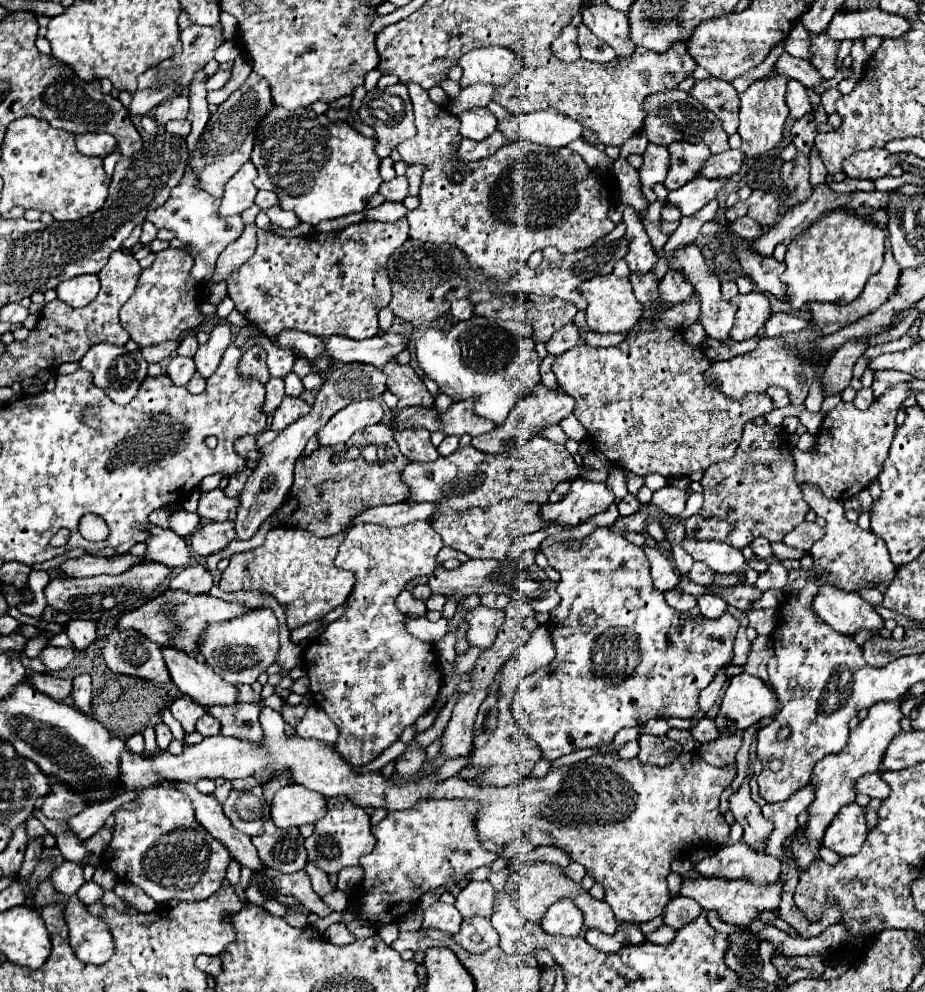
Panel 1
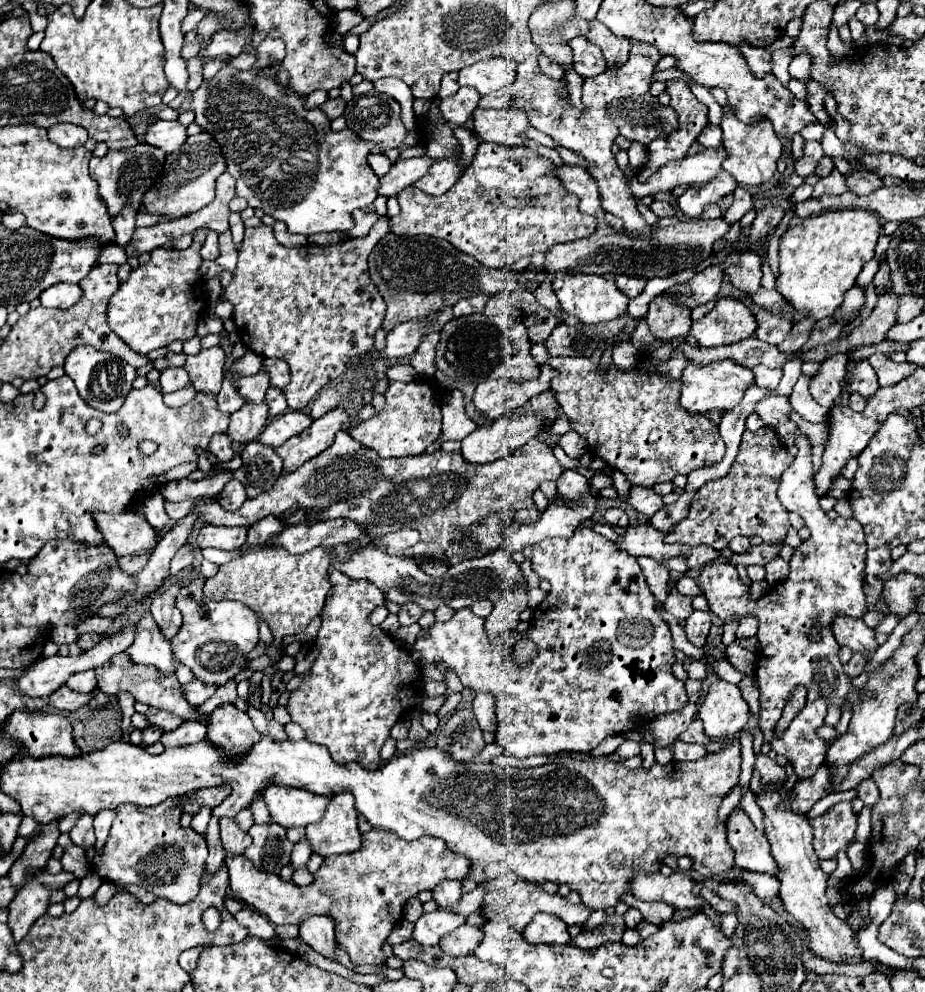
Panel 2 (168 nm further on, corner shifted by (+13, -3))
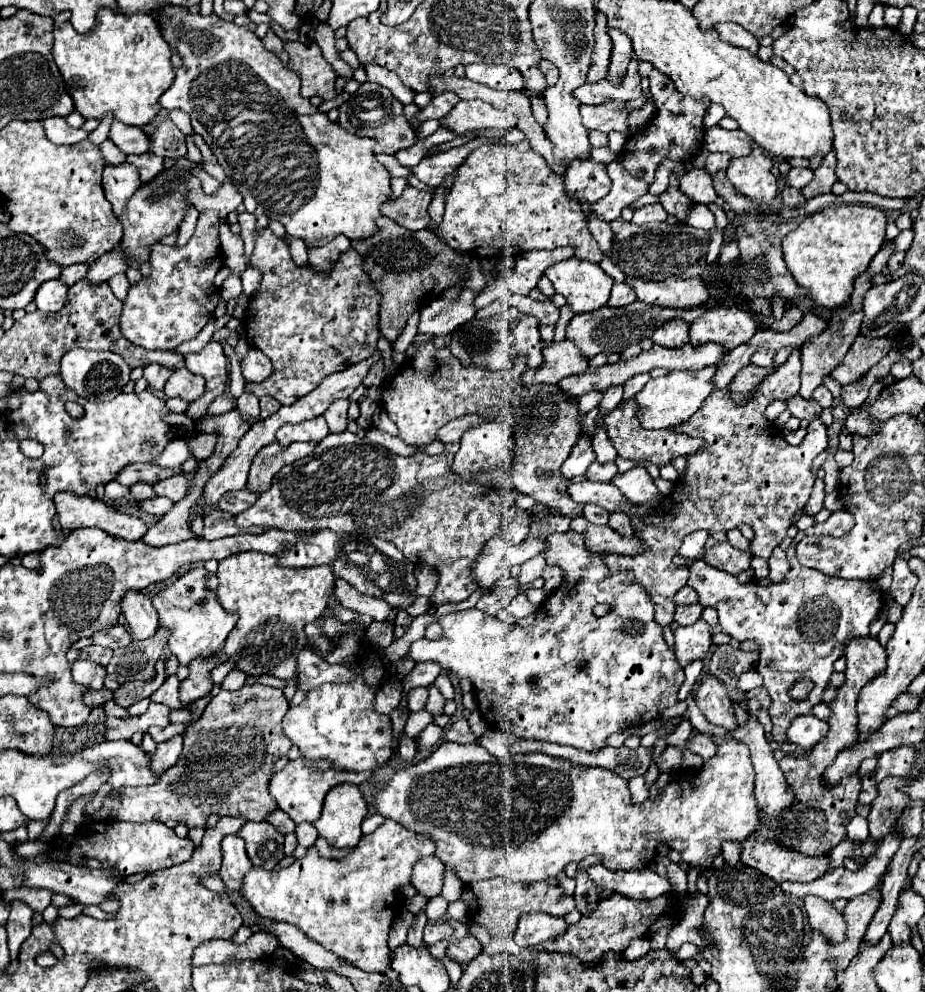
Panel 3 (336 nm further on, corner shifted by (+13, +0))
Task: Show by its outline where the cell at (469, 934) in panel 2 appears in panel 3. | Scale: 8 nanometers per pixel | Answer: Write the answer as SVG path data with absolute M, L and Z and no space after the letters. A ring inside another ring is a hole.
M466 935L460 941L452 941L446 949L446 955L458 963L468 963L472 961L476 955L480 955L482 945L474 935Z

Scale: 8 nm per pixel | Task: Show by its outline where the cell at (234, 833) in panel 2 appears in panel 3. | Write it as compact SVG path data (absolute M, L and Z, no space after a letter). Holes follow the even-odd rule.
M226 835L222 839L222 869L220 877L230 891L238 891L242 885L242 877L246 871L252 867L246 849L244 849L244 839L238 835Z

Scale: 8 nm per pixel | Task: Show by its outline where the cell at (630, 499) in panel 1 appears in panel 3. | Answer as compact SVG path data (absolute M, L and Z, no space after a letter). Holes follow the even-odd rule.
M612 513L608 525L610 525L614 531L618 531L620 535L632 535L632 533L634 533L634 529L632 529L632 525L630 525L630 517L626 517L624 513Z

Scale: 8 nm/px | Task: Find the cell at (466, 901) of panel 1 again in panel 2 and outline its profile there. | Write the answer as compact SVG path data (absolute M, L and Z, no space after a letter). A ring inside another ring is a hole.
M444 880L440 882L434 890L432 890L432 898L438 906L456 906L458 900L462 896L462 890L460 890L460 882L458 880Z

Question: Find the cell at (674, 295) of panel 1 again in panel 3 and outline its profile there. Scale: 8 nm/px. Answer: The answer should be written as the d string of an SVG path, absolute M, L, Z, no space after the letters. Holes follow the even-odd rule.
M672 319L654 331L652 341L662 347L682 347L688 343L688 327L684 319Z

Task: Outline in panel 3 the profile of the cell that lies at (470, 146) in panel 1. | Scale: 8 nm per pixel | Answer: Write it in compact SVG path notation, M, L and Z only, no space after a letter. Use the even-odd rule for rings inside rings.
M408 185L398 199L386 201L380 207L380 213L384 217L394 219L396 223L400 223L406 229L418 231L418 229L428 227L428 223L430 223L430 215L428 215L430 201L432 201L430 191Z

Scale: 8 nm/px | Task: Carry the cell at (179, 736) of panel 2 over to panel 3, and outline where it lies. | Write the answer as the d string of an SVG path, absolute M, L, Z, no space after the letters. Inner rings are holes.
M174 735L172 739L158 743L156 753L152 755L152 767L156 771L166 771L168 767L172 767L176 763L176 759L180 757L182 743L184 743L184 735Z

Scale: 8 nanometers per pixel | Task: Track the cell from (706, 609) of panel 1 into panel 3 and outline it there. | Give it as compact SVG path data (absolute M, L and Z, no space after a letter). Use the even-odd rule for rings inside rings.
M698 619L694 625L688 627L678 627L674 631L674 639L676 639L674 643L676 659L680 667L686 667L690 661L704 659L712 645L712 635L704 619Z

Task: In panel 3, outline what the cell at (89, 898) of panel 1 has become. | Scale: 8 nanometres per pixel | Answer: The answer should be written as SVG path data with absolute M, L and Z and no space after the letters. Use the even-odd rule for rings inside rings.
M18 887L18 889L10 889L8 893L4 893L6 901L14 901L14 899L24 899L34 911L44 911L50 905L52 899L52 891L48 889L26 889L26 887Z

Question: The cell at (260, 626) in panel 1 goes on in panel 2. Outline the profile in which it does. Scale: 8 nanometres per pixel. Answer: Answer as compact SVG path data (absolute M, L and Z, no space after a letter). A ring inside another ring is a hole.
M194 578L180 588L174 606L182 612L184 622L170 646L176 660L188 666L198 680L222 686L246 666L246 654L258 644L258 622L242 602L208 600L202 586L204 578Z

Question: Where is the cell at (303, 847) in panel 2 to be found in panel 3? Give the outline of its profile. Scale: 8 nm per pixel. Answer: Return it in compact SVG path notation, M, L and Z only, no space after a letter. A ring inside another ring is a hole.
M300 823L294 833L298 837L298 845L302 847L312 847L316 841L316 829L312 823Z

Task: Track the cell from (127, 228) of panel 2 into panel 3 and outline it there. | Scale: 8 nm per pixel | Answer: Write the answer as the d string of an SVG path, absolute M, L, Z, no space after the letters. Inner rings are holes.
M130 163L106 165L104 167L102 187L104 187L104 193L106 193L108 201L112 203L114 215L120 217L124 207L126 207L126 203L128 203L128 199L140 187L140 177L138 177L136 167L132 167Z

